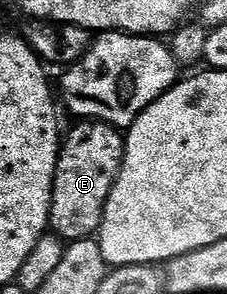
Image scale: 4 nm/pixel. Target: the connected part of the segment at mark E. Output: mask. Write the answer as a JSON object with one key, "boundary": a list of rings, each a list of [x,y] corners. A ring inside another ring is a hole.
{"boundary":[[[81,120],[76,125],[77,127],[70,134],[68,131],[64,135],[61,152],[57,156],[51,212],[49,213],[49,230],[66,243],[94,237],[100,231],[107,200],[111,196],[117,177],[121,175],[121,166],[125,163],[125,138],[118,127],[92,120]]]}

